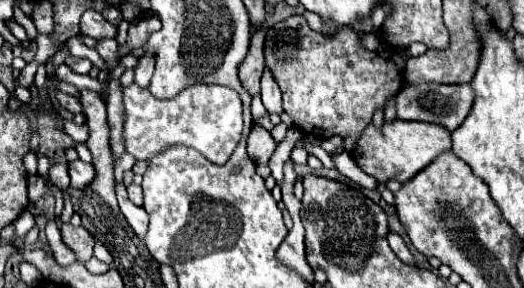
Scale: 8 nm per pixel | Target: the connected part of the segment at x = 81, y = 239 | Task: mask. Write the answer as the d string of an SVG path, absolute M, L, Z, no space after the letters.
M63 224L61 234L63 234L63 242L77 254L79 262L85 262L85 260L89 260L93 256L95 238L83 226L75 228L71 224Z

